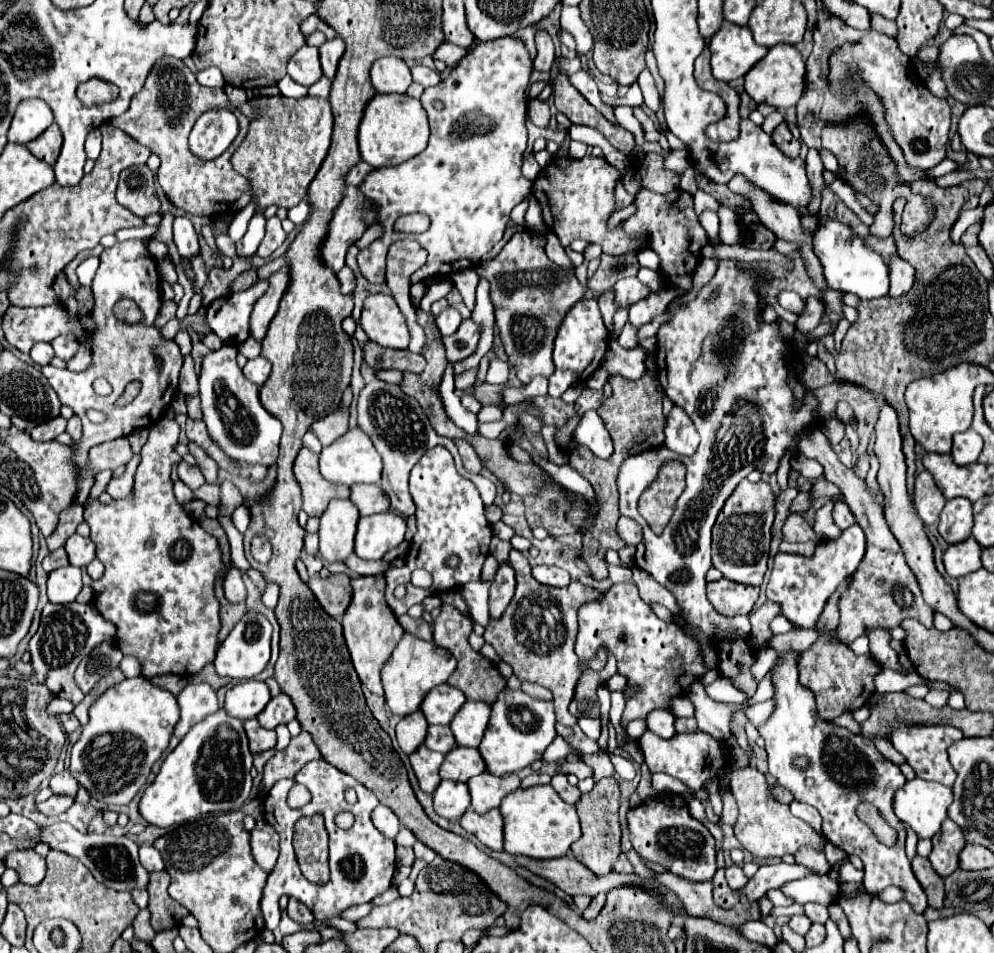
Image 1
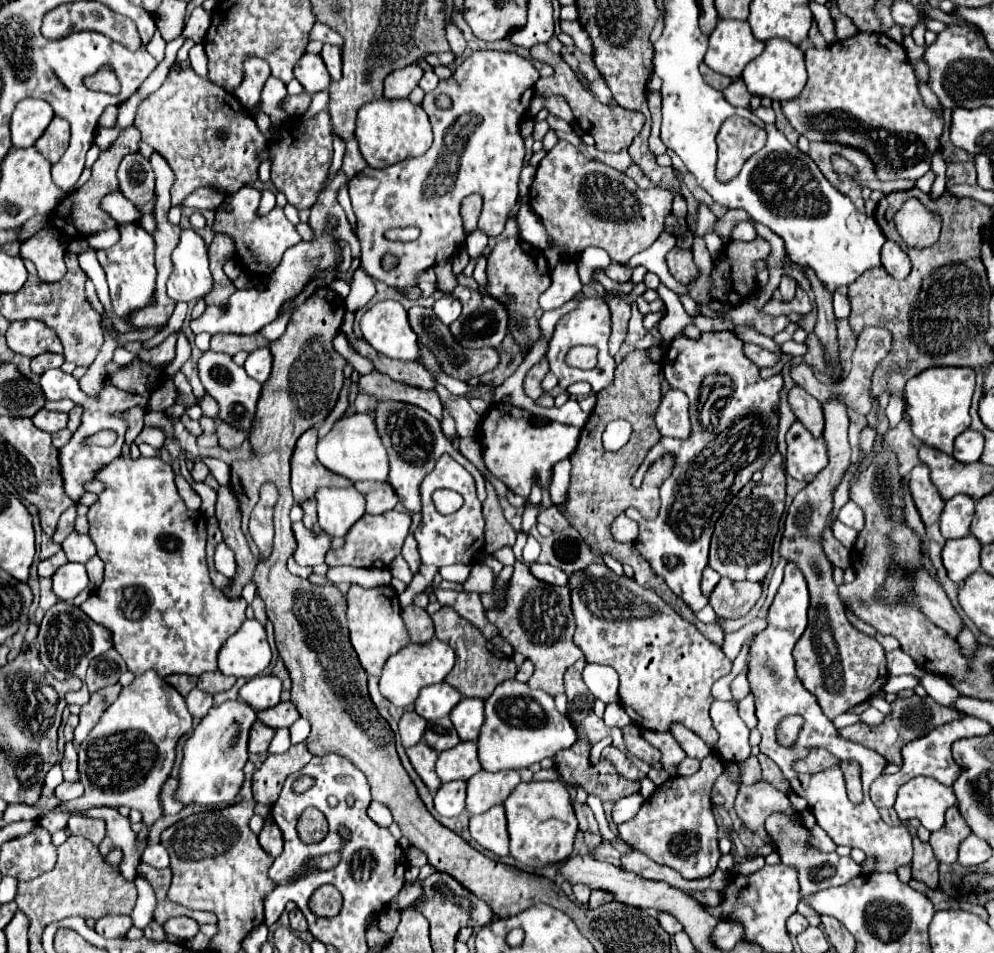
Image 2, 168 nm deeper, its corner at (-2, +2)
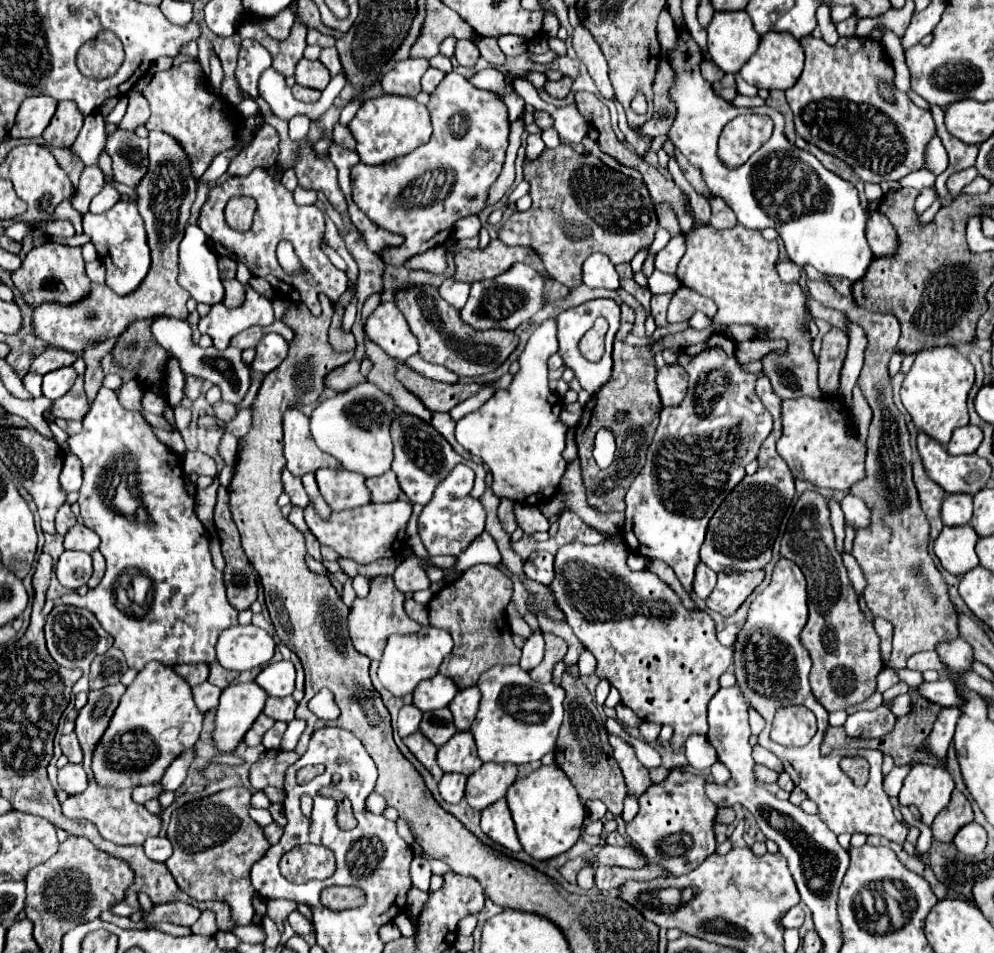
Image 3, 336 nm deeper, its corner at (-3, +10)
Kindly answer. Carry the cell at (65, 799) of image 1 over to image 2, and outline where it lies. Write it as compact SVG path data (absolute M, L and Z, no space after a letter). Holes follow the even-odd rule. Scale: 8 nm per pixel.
M77 781L77 783L61 783L57 789L55 789L55 797L59 801L71 801L71 799L77 799L83 795L83 785Z

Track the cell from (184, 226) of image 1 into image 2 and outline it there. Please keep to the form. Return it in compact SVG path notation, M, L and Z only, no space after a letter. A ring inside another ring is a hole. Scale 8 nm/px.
M187 227L181 229L179 245L173 251L175 271L167 281L167 295L173 301L201 299L211 291L211 271L207 259L207 247L201 235Z

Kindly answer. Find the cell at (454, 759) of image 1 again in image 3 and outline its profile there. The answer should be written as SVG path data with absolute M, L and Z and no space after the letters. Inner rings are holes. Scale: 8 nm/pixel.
M470 731L464 733L456 733L456 737L452 737L452 741L446 741L442 747L438 747L438 765L442 767L444 773L462 773L468 775L468 767L470 773L480 769L482 761L476 753L476 743Z

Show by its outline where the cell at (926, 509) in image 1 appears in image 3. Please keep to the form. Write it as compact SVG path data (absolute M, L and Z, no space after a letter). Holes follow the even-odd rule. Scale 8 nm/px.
M914 461L912 467L914 467L914 483L916 483L916 489L918 489L918 495L920 495L922 511L930 521L930 537L936 539L938 533L942 531L942 527L944 527L944 523L940 519L940 505L942 505L946 491L940 485L936 485L932 479L926 477L922 461Z

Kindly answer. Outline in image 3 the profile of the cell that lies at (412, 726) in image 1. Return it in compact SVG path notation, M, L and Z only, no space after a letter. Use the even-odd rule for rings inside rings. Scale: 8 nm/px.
M404 705L398 713L398 735L408 737L414 731L418 731L422 721L422 711L416 709L414 705Z

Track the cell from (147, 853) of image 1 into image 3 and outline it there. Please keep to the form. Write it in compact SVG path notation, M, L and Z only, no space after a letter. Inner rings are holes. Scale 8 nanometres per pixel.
M150 837L144 843L144 851L152 861L166 861L172 855L172 845L166 837Z

